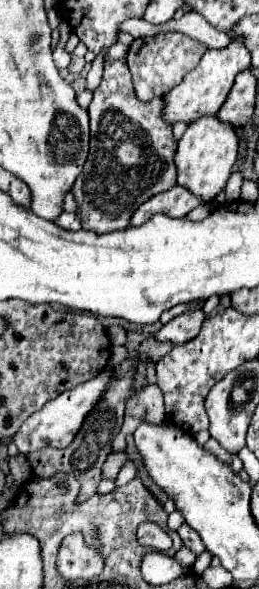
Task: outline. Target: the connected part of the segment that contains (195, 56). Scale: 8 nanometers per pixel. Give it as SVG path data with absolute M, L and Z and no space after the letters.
M166 32L152 38L134 40L128 50L126 64L132 72L132 82L138 98L152 100L156 96L166 96L174 86L182 82L182 78L190 70L194 70L194 66L198 66L204 52L206 52L206 46L202 42L192 40L190 36L180 32Z

